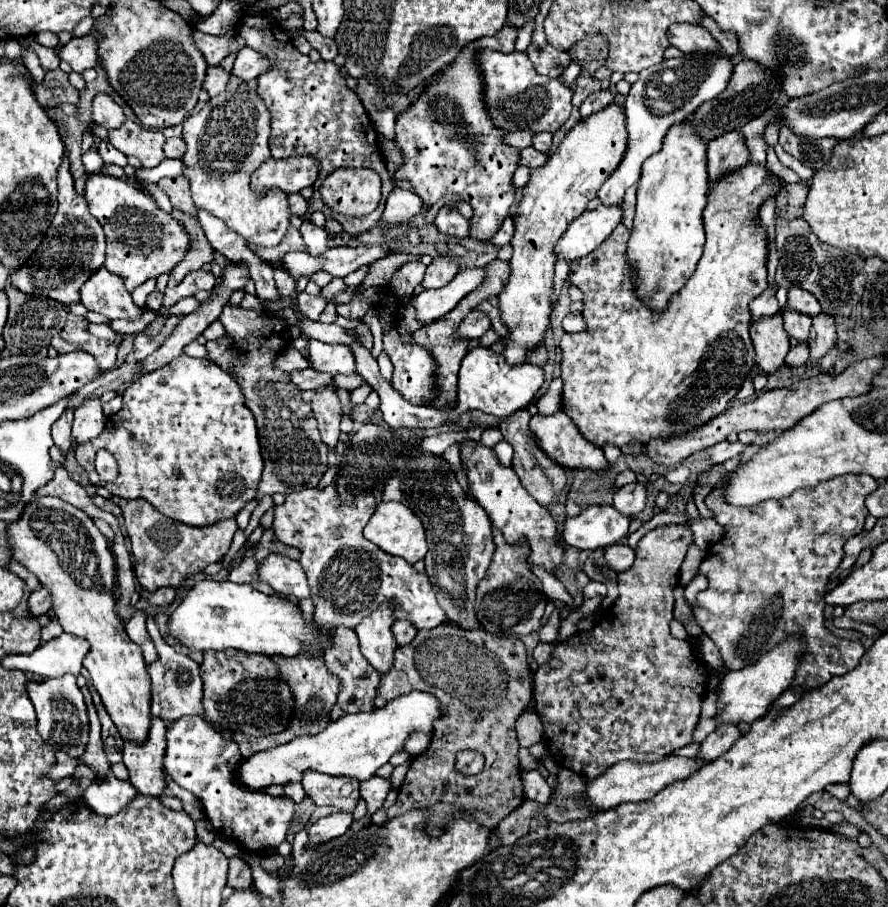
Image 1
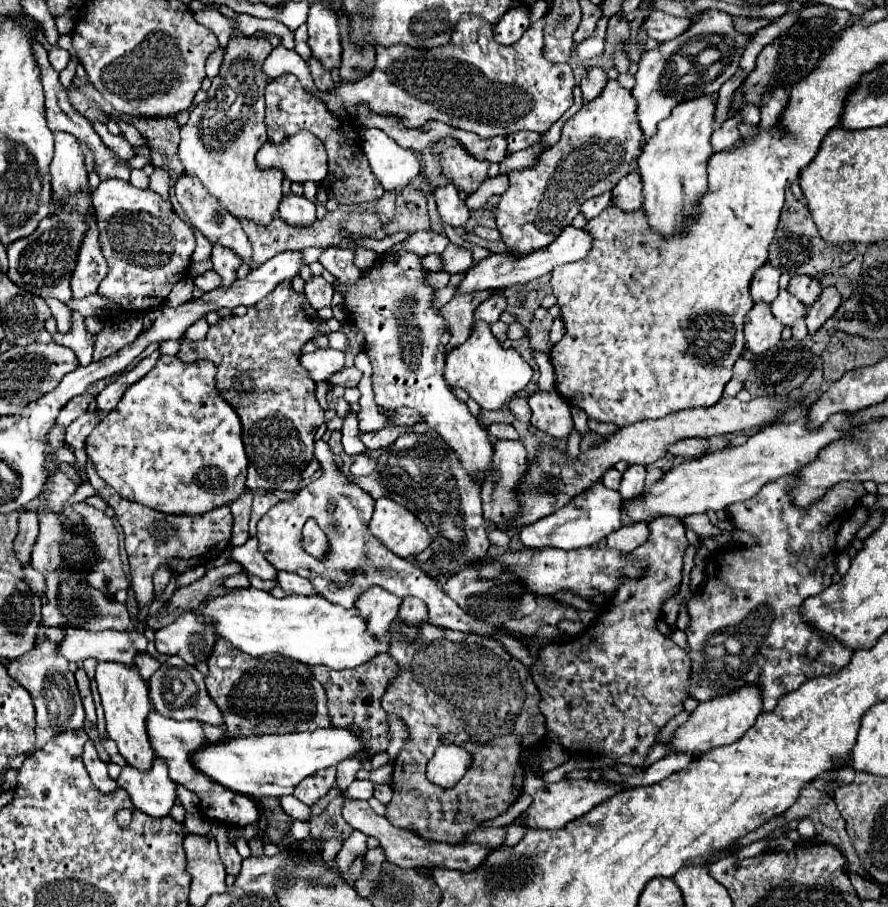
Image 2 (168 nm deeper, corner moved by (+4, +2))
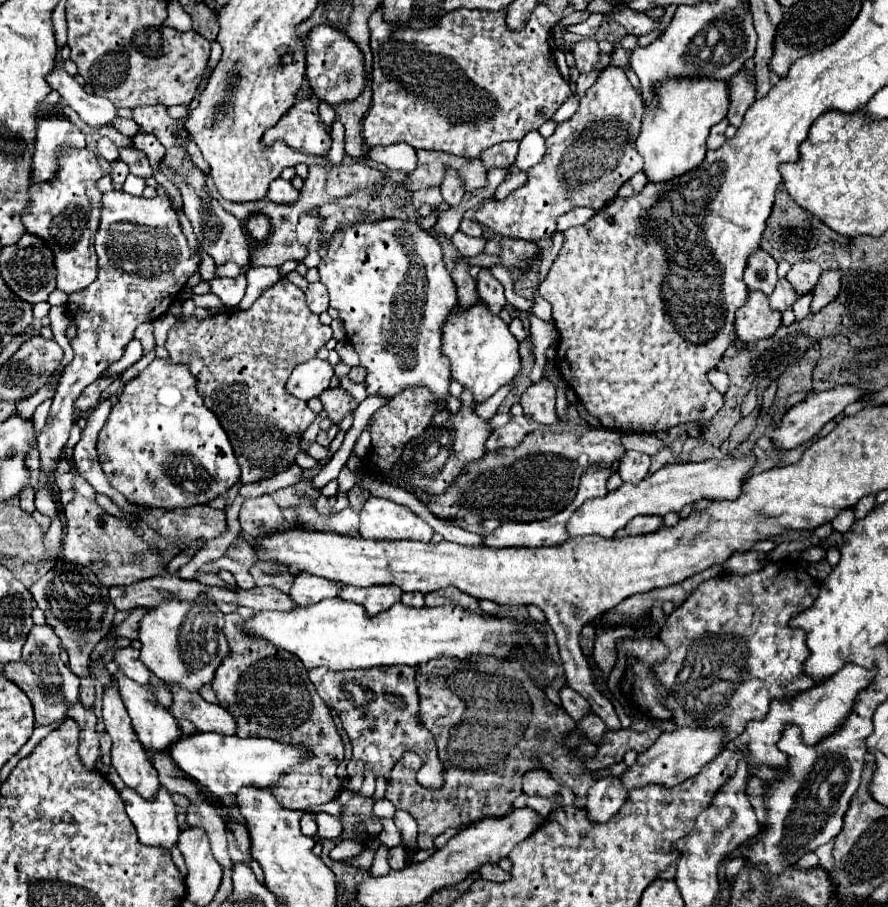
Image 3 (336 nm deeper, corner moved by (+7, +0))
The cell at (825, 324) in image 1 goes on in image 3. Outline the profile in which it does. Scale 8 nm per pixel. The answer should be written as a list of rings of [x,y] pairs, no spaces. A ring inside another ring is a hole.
[[[823,270],[817,286],[813,288],[813,304],[811,312],[821,310],[821,306],[827,306],[833,302],[833,298],[839,294],[841,286],[841,272],[839,270]]]

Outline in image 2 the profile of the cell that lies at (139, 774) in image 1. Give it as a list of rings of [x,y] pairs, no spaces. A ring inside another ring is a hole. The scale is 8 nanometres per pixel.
[[[156,756],[152,762],[152,768],[146,772],[138,770],[134,766],[124,766],[122,774],[118,776],[116,782],[120,784],[120,788],[124,788],[130,794],[134,808],[138,808],[150,816],[166,816],[176,802],[176,784],[170,780],[168,764],[166,764],[166,760],[162,760],[162,756]]]

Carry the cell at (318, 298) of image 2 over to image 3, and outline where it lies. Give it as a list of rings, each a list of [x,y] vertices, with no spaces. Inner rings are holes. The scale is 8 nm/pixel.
[[[321,282],[309,284],[305,296],[307,296],[307,306],[315,314],[321,314],[321,312],[325,312],[329,308],[329,294],[327,294],[327,288]]]

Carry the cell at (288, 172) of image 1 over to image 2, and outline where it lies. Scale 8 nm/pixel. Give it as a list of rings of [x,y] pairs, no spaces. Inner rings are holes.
[[[298,132],[282,144],[266,142],[256,154],[258,168],[276,168],[290,182],[322,182],[328,174],[326,150],[312,132]]]

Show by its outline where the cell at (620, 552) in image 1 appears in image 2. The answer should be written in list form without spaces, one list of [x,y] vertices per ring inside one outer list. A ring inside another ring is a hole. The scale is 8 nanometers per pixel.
[[[636,522],[634,526],[622,526],[618,532],[612,532],[608,536],[608,548],[614,548],[618,552],[632,552],[640,544],[648,540],[648,526],[646,522]]]

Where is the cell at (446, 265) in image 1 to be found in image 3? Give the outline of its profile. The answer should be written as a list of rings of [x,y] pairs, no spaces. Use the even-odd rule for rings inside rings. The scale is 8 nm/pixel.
[[[457,230],[457,232],[453,234],[453,244],[455,244],[455,248],[457,248],[463,256],[467,256],[467,258],[473,258],[473,256],[481,254],[483,248],[485,248],[485,242],[487,242],[485,238],[467,236],[467,234],[463,234],[461,230]]]

